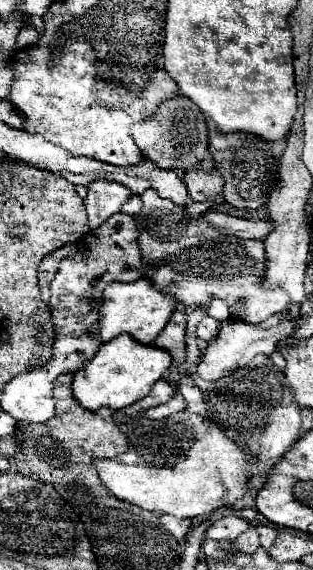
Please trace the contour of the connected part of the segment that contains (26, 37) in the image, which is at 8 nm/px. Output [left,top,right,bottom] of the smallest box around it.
[17,25,39,49]

